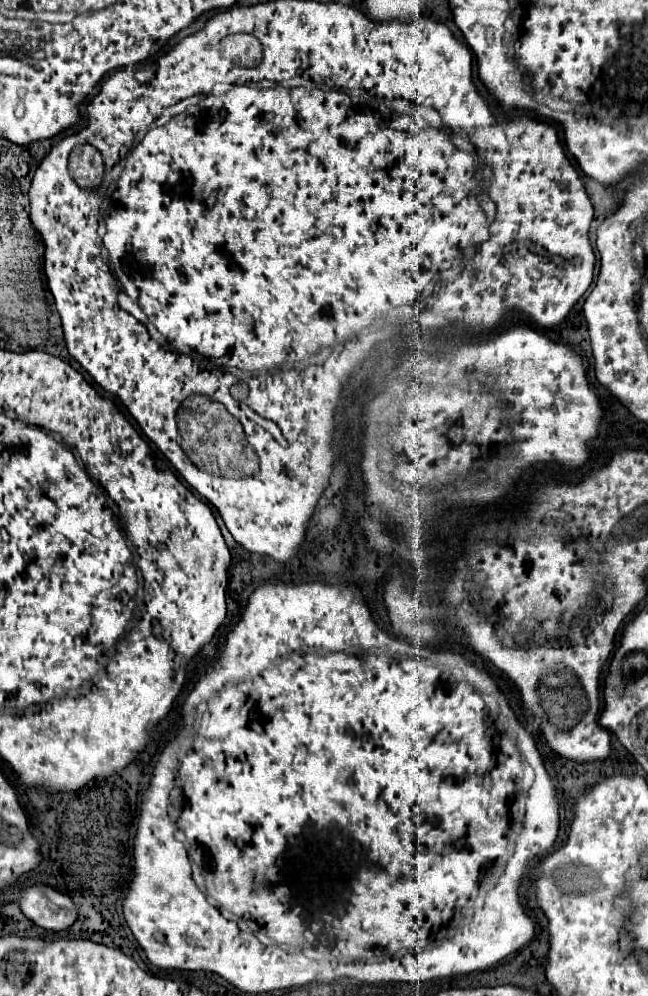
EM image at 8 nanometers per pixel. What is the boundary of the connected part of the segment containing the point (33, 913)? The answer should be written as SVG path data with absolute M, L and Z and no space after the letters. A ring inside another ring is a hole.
M32 885L24 889L20 909L30 921L46 931L64 931L78 919L78 907L72 899L48 885Z

